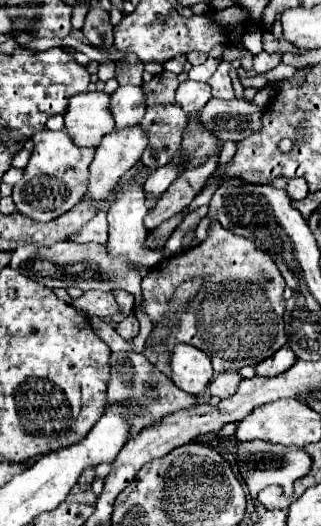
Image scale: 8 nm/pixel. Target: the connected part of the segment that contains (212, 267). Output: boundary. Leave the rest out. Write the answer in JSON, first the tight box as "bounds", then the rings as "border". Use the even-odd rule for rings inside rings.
{"bounds":[142,223,286,373],"border":[[[216,223],[210,227],[204,243],[166,257],[152,267],[142,279],[142,309],[150,317],[152,325],[168,313],[168,297],[172,297],[176,285],[180,285],[180,281],[192,281],[192,277],[204,277],[204,285],[200,295],[188,303],[188,309],[180,313],[180,325],[172,329],[168,345],[188,343],[198,347],[208,353],[216,373],[256,365],[286,345],[282,323],[282,293],[286,283],[276,263],[264,251],[256,249],[252,241],[232,235]]]}

